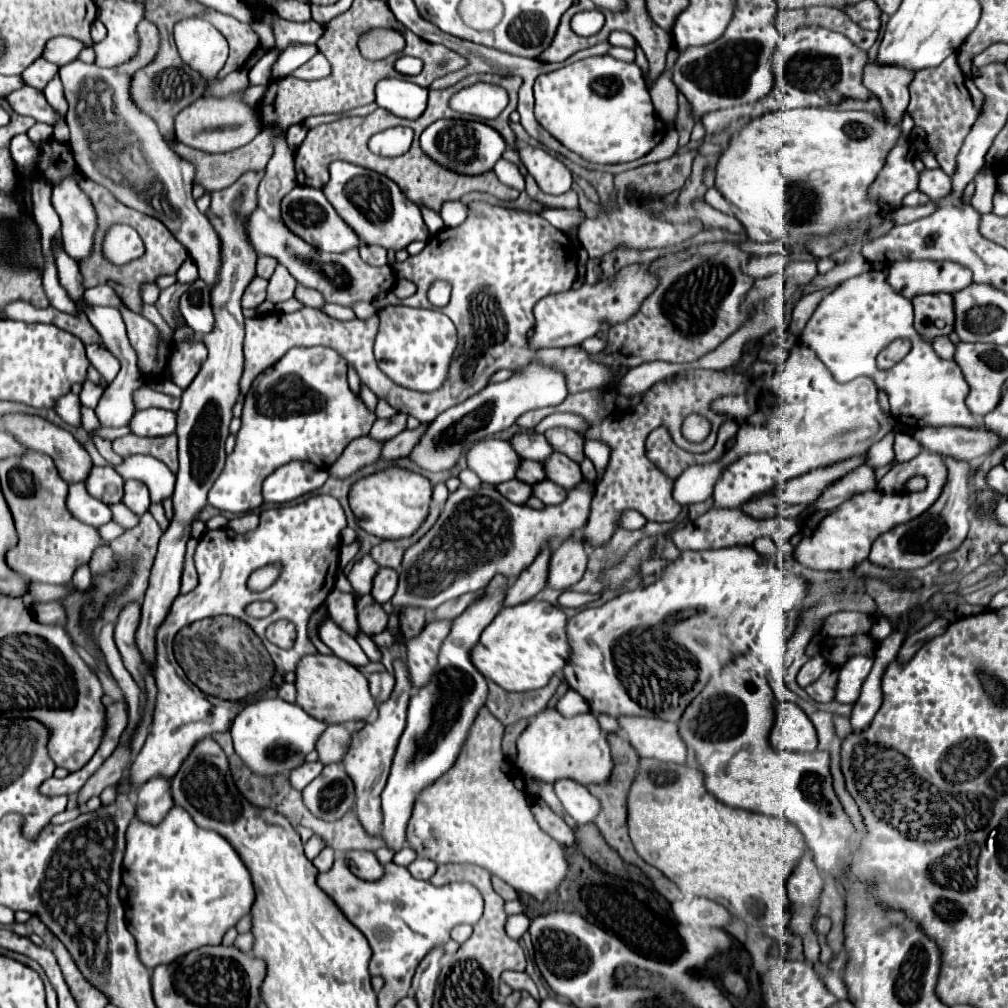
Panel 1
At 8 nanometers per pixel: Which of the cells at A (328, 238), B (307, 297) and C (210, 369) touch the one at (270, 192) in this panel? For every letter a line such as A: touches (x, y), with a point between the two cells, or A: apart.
A: touches (303, 239)
B: touches (314, 289)
C: touches (249, 214)

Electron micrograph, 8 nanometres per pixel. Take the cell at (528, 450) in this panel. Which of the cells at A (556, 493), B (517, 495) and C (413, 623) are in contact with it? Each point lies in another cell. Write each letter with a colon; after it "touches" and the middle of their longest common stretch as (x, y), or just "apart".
A: apart
B: apart
C: apart

